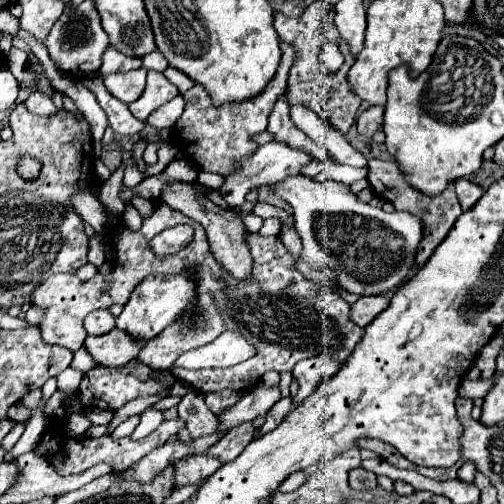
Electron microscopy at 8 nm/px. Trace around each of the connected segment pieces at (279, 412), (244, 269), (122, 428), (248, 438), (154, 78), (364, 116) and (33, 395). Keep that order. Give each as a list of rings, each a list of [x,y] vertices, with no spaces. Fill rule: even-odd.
[[[290,396],[288,398],[280,398],[270,410],[268,410],[268,414],[266,414],[266,422],[264,422],[264,426],[258,430],[260,434],[266,434],[266,432],[270,432],[270,430],[274,430],[284,418],[286,418],[286,414],[292,410],[292,402],[290,402]]]
[[[188,182],[168,184],[166,188],[162,188],[160,200],[164,200],[166,204],[170,204],[174,210],[182,212],[184,216],[192,218],[194,222],[200,222],[200,224],[206,228],[206,234],[208,234],[210,248],[212,248],[214,256],[224,264],[224,268],[226,268],[234,278],[246,278],[246,276],[250,274],[250,268],[252,268],[252,256],[250,256],[248,244],[246,244],[246,240],[244,240],[246,228],[244,228],[240,216],[238,216],[236,212],[232,212],[232,210],[224,210],[224,208],[216,206],[208,196],[198,194],[192,186],[194,186],[194,184],[188,184]]]
[[[130,416],[130,418],[126,418],[122,424],[116,426],[116,430],[114,430],[114,438],[130,436],[130,434],[134,432],[134,428],[138,426],[138,422],[140,422],[140,416]]]
[[[244,422],[236,428],[232,428],[230,432],[226,432],[224,438],[216,446],[212,446],[206,454],[214,454],[216,458],[220,458],[226,464],[226,462],[234,460],[238,454],[242,454],[246,444],[252,442],[254,432],[256,432],[256,428],[250,422]]]
[[[148,72],[148,84],[144,94],[130,104],[130,112],[138,120],[146,120],[154,110],[158,110],[162,104],[170,102],[174,96],[178,96],[178,90],[172,82],[164,78],[160,72]]]
[[[370,106],[356,120],[358,132],[362,136],[366,136],[366,138],[372,138],[372,134],[382,126],[382,116],[384,116],[384,108],[382,106]]]
[[[36,389],[33,391],[30,391],[30,394],[26,394],[23,396],[20,400],[19,403],[22,405],[26,406],[26,408],[42,408],[44,410],[44,400],[42,400],[42,391],[41,389]]]

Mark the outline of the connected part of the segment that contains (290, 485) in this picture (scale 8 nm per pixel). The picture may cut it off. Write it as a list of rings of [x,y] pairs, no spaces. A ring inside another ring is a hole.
[[[300,470],[300,472],[296,472],[296,474],[290,474],[282,484],[280,484],[280,492],[294,492],[296,488],[300,488],[304,482],[306,482],[306,472],[304,470]]]

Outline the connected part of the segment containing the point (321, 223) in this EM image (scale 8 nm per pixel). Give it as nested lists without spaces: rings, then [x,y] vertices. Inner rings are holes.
[[[290,176],[288,180],[280,180],[268,184],[274,194],[284,198],[294,208],[296,232],[302,240],[302,256],[312,264],[328,264],[338,274],[338,284],[356,296],[376,296],[386,290],[400,286],[410,268],[414,266],[416,248],[422,240],[422,222],[408,212],[384,212],[382,208],[374,208],[370,204],[362,204],[356,200],[356,194],[348,190],[346,184],[340,182],[316,182],[306,176]]]

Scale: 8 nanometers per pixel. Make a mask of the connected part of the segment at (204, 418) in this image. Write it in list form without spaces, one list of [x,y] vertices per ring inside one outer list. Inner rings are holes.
[[[190,390],[178,404],[178,418],[186,420],[186,430],[192,438],[212,434],[216,430],[216,416],[204,404],[204,394]]]

